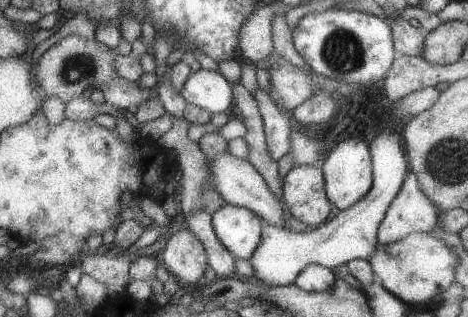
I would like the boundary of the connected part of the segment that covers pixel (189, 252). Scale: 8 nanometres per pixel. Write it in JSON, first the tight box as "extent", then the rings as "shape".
{"extent":[161,229,208,286],"shape":[[[189,229],[175,231],[162,250],[161,259],[167,271],[175,275],[182,286],[197,283],[207,271],[208,252],[200,238]]]}

